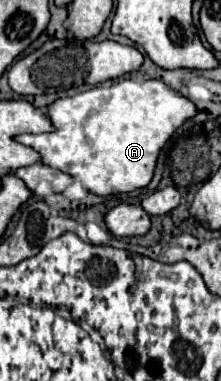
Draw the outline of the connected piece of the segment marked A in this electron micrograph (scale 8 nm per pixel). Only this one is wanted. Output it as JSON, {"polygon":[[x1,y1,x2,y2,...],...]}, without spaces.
{"polygon":[[122,79,122,81,114,81,112,85,98,85,74,97,56,99,52,105,48,105,46,115,50,117,54,131,36,133,36,135,34,133,18,135,16,141,36,149,44,165,68,173,70,177,80,181,86,191,96,195,118,195,118,193,142,189,150,183,160,149,186,119,196,115,196,107,190,99,170,91,162,81]]}

